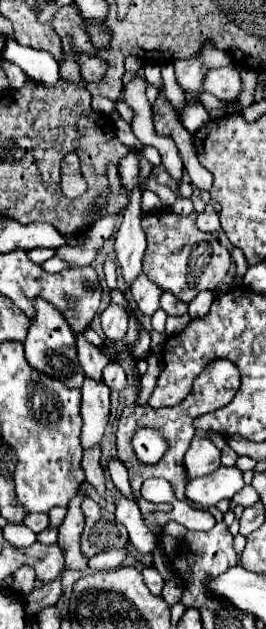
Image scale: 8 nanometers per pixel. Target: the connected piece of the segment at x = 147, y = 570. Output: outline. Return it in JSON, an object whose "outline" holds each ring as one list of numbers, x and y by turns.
{"outline":[[144,567,144,569,142,569,142,575,144,575,144,583,146,583,146,587,148,587,154,595,162,591,164,579,162,579,162,575,158,573,156,567]]}

